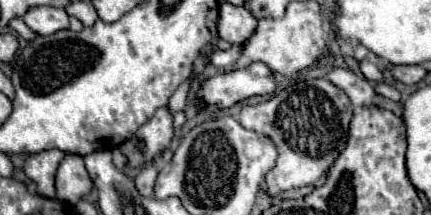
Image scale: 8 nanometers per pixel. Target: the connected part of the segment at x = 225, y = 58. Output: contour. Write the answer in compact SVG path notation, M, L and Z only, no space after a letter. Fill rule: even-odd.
M234 44L230 50L216 50L216 52L212 52L210 64L216 66L216 68L226 70L226 68L230 68L238 60L238 56L240 56L240 46Z

